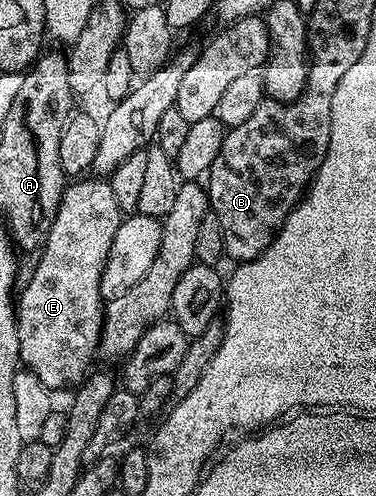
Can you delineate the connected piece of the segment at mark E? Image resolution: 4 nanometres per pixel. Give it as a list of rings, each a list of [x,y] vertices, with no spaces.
[[[80,177],[69,182],[58,205],[58,213],[44,238],[38,269],[35,270],[30,285],[19,292],[16,324],[21,364],[33,371],[38,381],[42,381],[42,385],[46,385],[53,393],[59,393],[63,387],[71,388],[79,384],[89,374],[88,366],[91,365],[92,358],[97,358],[106,302],[100,292],[102,269],[108,260],[110,245],[114,245],[114,233],[118,233],[121,218],[122,212],[118,201],[114,201],[111,182],[100,177]]]

